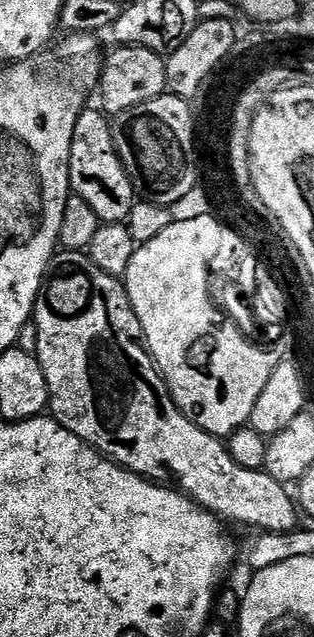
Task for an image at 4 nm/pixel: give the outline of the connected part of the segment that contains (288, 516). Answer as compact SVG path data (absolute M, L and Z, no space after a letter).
M62 250L54 254L42 278L33 320L39 334L35 356L47 380L49 413L65 430L141 477L158 483L175 478L186 496L226 522L238 521L250 525L250 530L266 533L289 533L298 528L298 506L282 482L264 469L239 467L220 438L203 431L179 411L144 346L142 324L120 278L100 270L86 252Z

